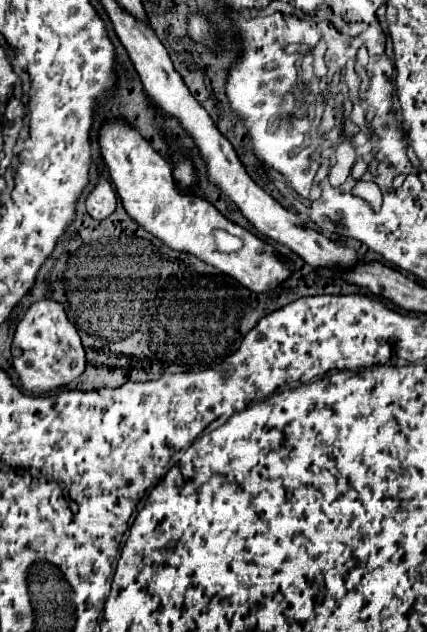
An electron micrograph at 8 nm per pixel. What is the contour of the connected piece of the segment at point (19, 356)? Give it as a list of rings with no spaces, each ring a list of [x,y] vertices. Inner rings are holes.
[[[50,298],[34,302],[18,322],[12,340],[12,358],[22,386],[32,394],[44,394],[66,386],[86,368],[86,352],[74,324],[68,320],[64,306]]]

